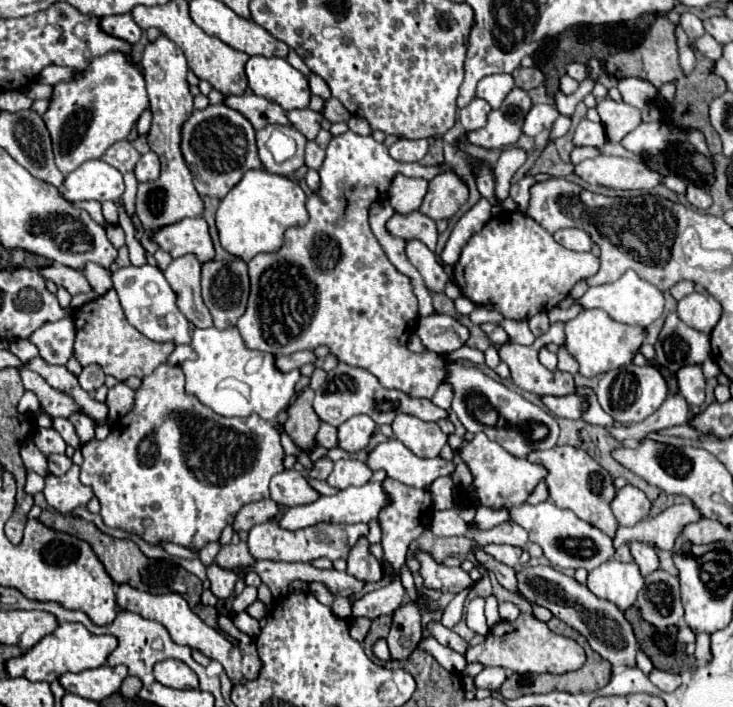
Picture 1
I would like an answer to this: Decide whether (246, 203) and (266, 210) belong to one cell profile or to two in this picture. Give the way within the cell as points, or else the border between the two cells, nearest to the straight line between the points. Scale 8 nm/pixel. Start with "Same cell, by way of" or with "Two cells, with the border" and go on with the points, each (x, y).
Same cell, by way of (255, 213)

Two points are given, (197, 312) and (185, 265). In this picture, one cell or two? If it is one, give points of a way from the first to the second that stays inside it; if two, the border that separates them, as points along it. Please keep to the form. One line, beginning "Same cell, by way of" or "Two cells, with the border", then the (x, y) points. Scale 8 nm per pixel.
Same cell, by way of (191, 313)

